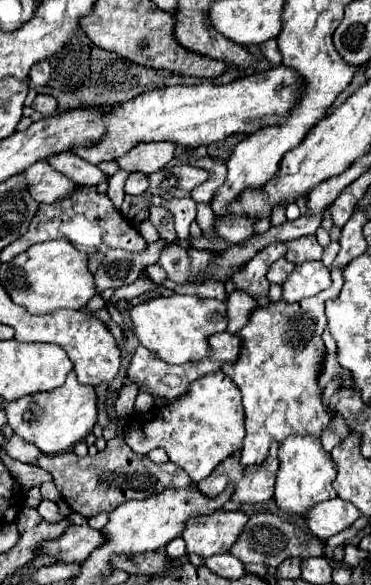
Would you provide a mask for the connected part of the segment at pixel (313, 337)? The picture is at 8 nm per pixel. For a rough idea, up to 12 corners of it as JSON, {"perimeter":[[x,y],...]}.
{"perimeter":[[325,301],[255,307],[223,363],[243,393],[241,463],[329,425]]}

